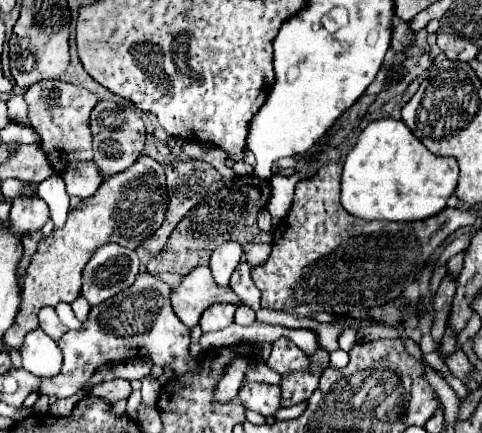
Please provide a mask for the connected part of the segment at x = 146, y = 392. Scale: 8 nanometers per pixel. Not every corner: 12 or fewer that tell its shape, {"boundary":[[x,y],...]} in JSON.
{"boundary":[[142,380],[142,404],[156,408],[160,384]]}

